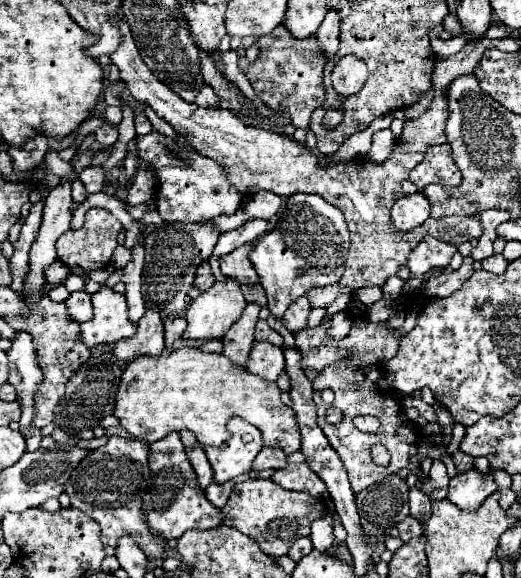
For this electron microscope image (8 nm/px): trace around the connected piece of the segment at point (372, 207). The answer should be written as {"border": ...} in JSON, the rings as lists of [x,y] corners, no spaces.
{"border":[[[129,26],[127,30],[121,30],[121,44],[109,58],[119,68],[121,80],[127,84],[135,100],[151,106],[157,112],[157,116],[167,120],[181,136],[185,136],[199,154],[219,162],[229,182],[241,194],[255,194],[259,190],[271,190],[279,196],[289,196],[295,192],[319,194],[343,212],[350,232],[345,272],[337,284],[313,288],[307,292],[307,298],[313,308],[329,306],[339,294],[351,294],[357,288],[382,287],[389,276],[395,276],[401,266],[407,266],[411,250],[427,234],[455,246],[459,246],[465,240],[479,238],[481,222],[477,218],[429,218],[419,230],[411,230],[411,234],[399,234],[391,226],[389,212],[395,200],[403,196],[401,182],[409,178],[409,172],[423,160],[423,154],[431,144],[445,142],[447,102],[441,92],[435,94],[435,100],[423,112],[423,116],[405,122],[405,130],[397,140],[387,162],[373,164],[367,158],[359,158],[359,162],[337,162],[329,166],[319,166],[313,152],[291,138],[285,138],[271,130],[245,126],[231,110],[199,108],[197,104],[183,102],[175,92],[171,92],[171,88],[165,82],[155,78],[155,74],[143,62]]]}

